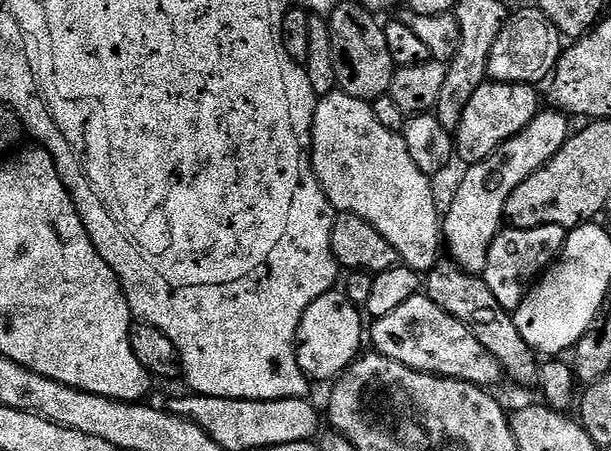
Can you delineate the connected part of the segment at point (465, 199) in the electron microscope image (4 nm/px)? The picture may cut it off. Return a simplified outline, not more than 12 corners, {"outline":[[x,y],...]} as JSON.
{"outline":[[540,110],[470,164],[441,219],[450,262],[482,276],[505,201],[569,138]]}

